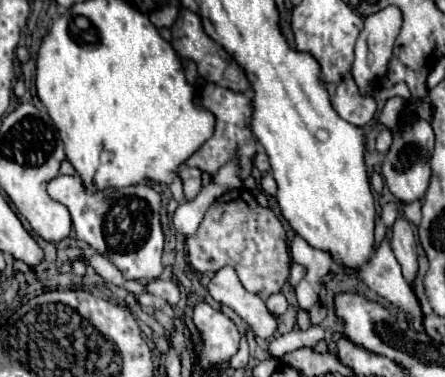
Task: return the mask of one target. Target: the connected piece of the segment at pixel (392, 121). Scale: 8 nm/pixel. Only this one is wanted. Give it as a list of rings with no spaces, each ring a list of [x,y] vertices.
[[[392,97],[386,101],[386,105],[382,107],[382,113],[378,117],[378,123],[382,123],[384,127],[392,129],[394,125],[398,125],[398,117],[400,117],[400,111],[404,107],[404,99],[402,97]]]

